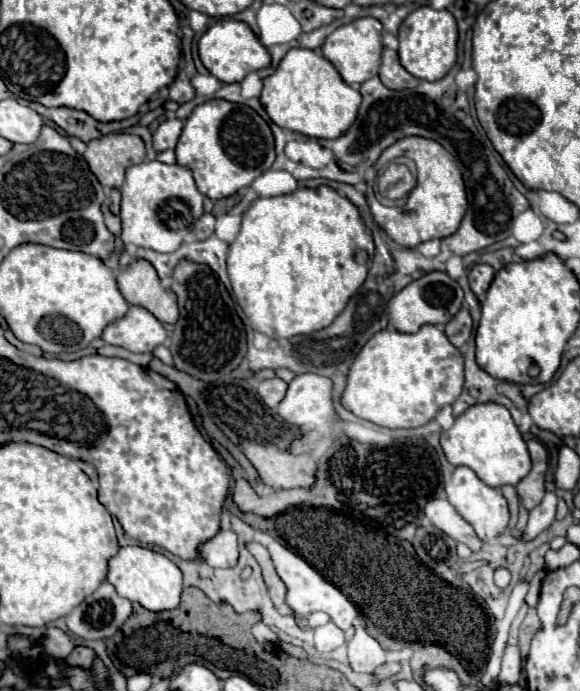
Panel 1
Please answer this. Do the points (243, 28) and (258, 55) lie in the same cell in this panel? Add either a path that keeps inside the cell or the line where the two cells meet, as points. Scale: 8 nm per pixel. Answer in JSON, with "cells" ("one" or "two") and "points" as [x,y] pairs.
{"cells":"one","points":[[261,53]]}

